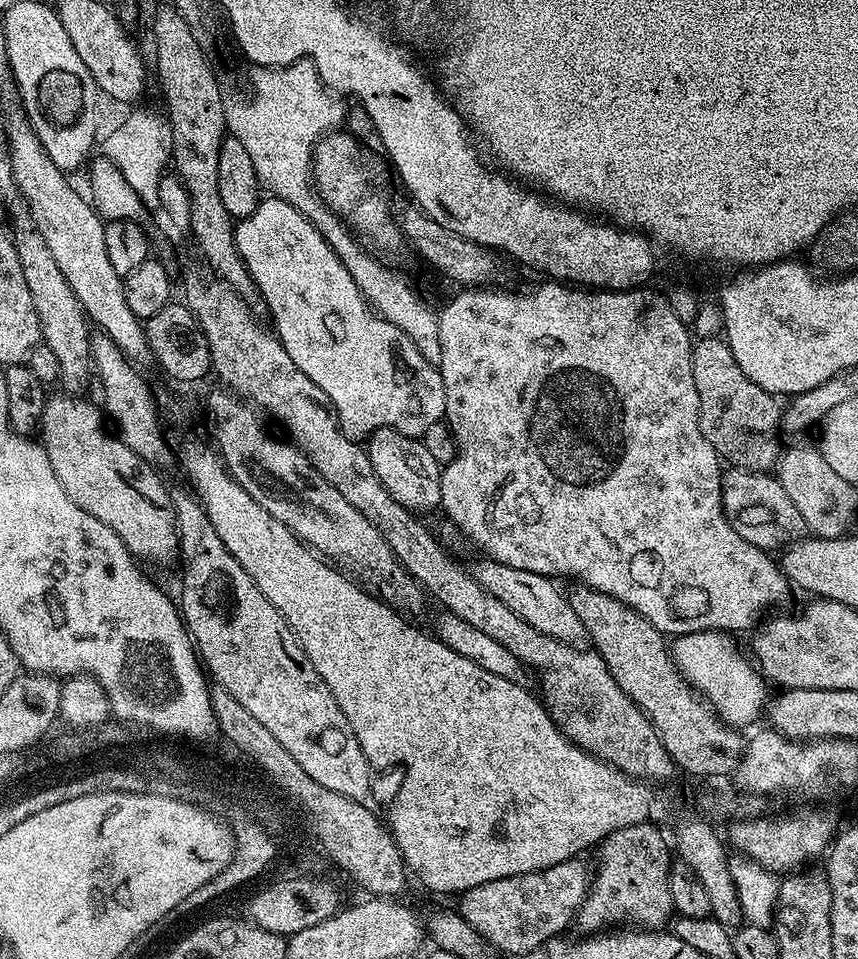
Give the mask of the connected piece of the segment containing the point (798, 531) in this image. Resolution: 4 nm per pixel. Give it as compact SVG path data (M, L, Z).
M729 467L720 481L720 506L732 529L756 548L783 550L796 543L806 532L798 506L790 502L786 490L782 490L775 475L768 472L748 472L744 468Z

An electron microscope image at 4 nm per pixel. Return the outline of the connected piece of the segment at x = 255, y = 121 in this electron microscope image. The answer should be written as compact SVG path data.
M296 60L280 68L280 76L276 76L276 92L256 96L256 104L244 104L240 112L225 103L225 122L227 131L236 135L250 153L261 185L271 195L290 202L294 210L301 212L324 235L338 258L342 258L346 270L350 270L369 305L384 319L398 326L398 330L402 330L406 338L410 338L410 342L422 350L422 358L426 358L426 362L439 365L442 346L437 309L432 309L424 301L423 294L408 281L406 273L387 268L380 261L383 259L377 258L361 243L356 233L349 229L344 217L324 203L314 183L313 152L325 133L343 125L340 124L344 120L343 103L345 101L339 95L325 88L310 60Z

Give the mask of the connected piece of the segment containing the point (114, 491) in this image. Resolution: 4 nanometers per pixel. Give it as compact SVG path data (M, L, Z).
M63 394L64 396L49 395L44 402L44 413L38 425L39 435L46 454L50 458L50 466L54 466L54 474L58 474L58 482L62 482L62 490L66 490L68 497L75 504L82 506L86 514L94 514L98 522L110 526L118 538L128 547L133 557L144 560L168 560L175 557L178 552L176 512L168 497L169 485L160 481L160 476L155 472L153 465L143 460L119 435L104 429L106 416L99 407L96 408L88 400L79 400L76 394Z

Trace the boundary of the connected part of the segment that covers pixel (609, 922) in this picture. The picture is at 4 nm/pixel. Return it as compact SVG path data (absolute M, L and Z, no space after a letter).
M652 822L626 826L600 841L597 868L584 893L584 901L574 915L575 923L580 923L581 933L595 934L609 926L656 930L669 923L668 914L674 910L668 889L670 844L665 833L663 836L656 828L659 827Z

